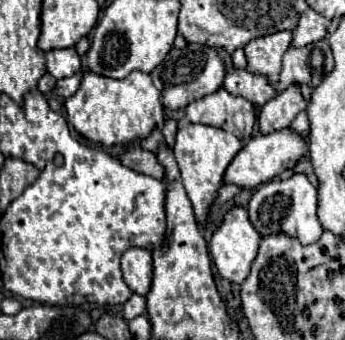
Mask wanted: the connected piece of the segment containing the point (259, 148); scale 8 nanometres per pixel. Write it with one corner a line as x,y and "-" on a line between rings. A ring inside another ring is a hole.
289,128
281,130
281,132
273,132
273,134
259,134
253,136
239,152
237,156
231,160
231,164
227,166
225,174
223,174
223,182
225,184
235,184
239,188
257,188
265,182
269,182
271,178
279,176
283,170
293,168
299,158
307,152
307,144
303,142
303,138
299,134
293,134

